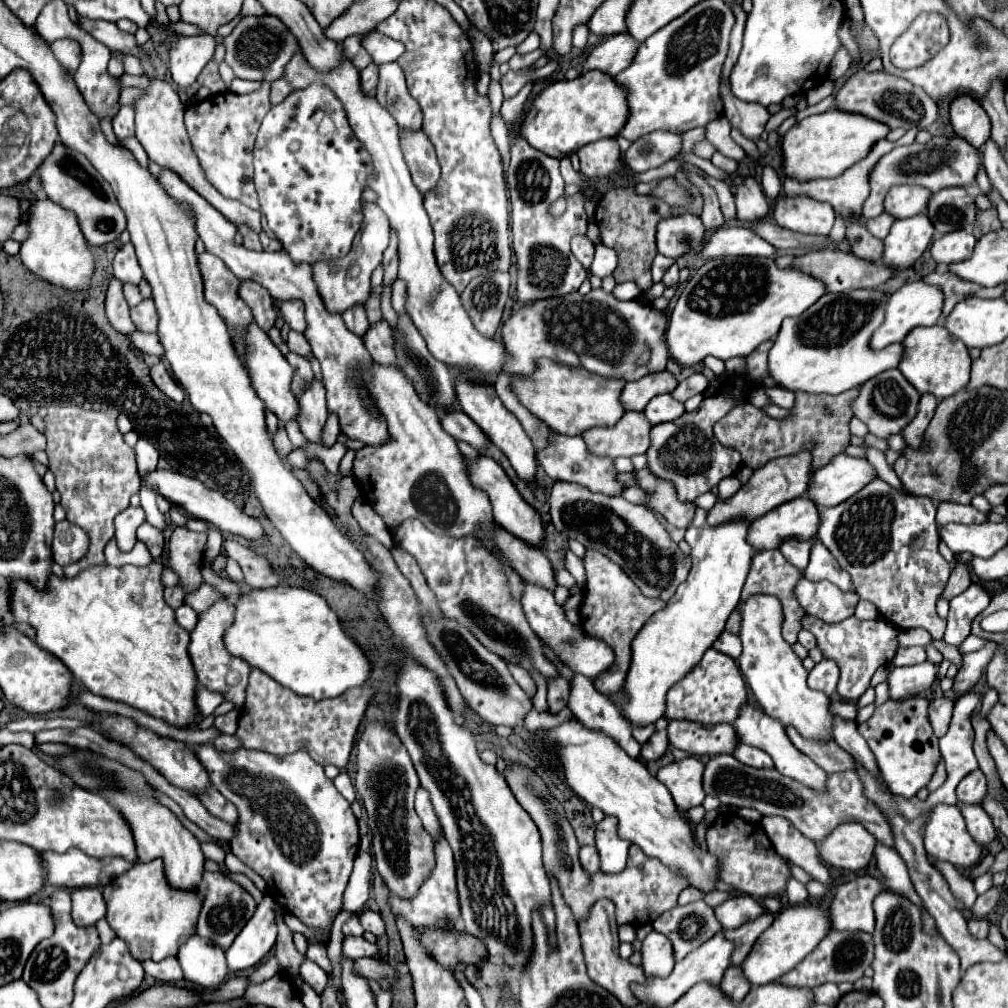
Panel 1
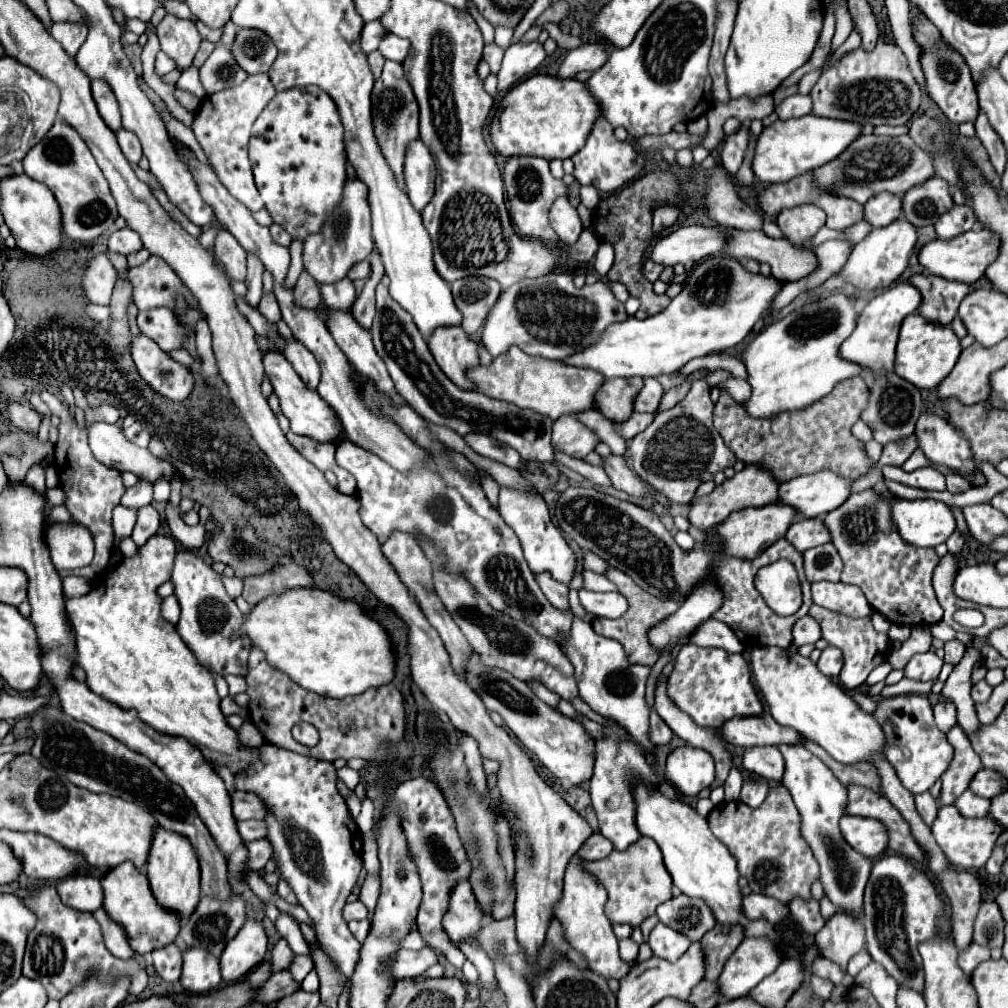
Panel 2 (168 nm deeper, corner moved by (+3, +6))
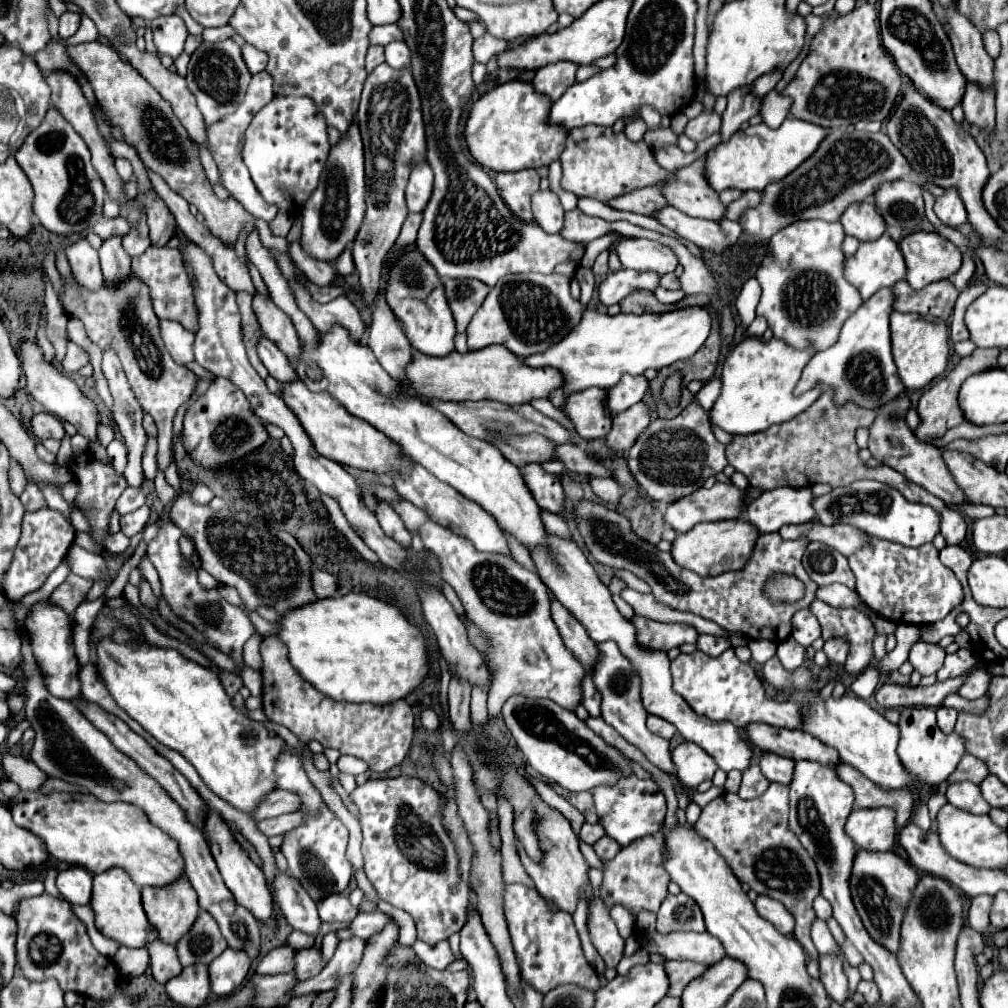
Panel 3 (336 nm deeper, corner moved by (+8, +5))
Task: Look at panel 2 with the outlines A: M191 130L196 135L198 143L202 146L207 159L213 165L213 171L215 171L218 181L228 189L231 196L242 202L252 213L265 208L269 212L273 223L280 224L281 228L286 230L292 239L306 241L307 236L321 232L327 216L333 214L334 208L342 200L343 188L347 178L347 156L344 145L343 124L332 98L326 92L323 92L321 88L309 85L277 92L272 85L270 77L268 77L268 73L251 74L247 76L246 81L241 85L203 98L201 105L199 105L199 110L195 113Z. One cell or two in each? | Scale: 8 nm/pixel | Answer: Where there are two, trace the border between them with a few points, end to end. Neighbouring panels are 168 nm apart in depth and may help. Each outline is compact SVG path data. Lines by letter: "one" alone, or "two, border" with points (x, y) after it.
A: two, border (277, 92), (253, 121), (247, 147), (254, 183), (265, 207)

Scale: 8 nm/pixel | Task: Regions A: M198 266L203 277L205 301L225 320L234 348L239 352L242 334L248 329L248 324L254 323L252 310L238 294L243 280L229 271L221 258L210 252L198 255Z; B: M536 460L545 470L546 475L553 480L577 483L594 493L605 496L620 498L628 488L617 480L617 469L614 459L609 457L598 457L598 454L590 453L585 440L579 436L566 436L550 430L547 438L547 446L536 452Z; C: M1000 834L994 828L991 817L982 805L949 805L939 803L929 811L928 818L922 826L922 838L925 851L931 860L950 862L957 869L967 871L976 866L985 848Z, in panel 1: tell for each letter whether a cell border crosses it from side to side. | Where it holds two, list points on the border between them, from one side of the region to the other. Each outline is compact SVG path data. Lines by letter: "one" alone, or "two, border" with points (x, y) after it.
A: one
B: one
C: two, border (960, 805), (959, 808), (966, 830), (983, 851)

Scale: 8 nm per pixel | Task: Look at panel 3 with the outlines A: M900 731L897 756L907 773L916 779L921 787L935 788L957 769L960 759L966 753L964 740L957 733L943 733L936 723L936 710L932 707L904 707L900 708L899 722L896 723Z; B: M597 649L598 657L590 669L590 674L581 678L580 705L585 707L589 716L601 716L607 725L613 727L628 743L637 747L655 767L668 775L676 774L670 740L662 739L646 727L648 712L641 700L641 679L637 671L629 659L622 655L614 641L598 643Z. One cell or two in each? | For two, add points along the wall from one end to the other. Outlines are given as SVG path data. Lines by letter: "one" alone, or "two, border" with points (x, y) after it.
A: one
B: two, border (590, 674), (593, 687), (599, 696), (600, 715)

